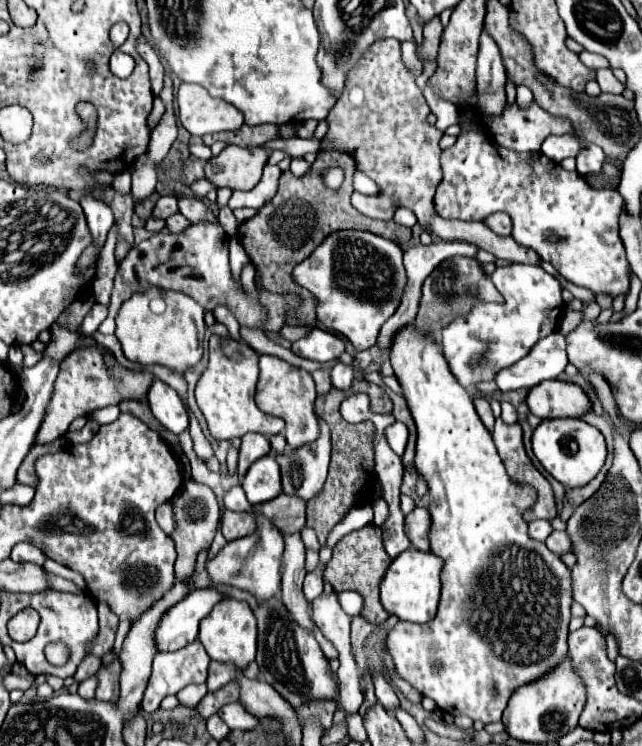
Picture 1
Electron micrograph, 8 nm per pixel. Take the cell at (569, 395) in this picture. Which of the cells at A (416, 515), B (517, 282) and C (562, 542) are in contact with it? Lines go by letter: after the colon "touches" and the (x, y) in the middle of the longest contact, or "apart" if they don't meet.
A: apart
B: apart
C: apart

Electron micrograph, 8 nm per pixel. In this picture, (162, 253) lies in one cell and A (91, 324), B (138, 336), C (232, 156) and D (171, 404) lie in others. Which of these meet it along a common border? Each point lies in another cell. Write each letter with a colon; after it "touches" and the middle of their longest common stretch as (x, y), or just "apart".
A: touches (103, 320)
B: touches (163, 289)
C: apart
D: apart

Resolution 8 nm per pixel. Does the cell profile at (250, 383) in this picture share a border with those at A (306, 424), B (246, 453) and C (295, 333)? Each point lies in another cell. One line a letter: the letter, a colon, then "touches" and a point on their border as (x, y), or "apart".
A: touches (255, 400)
B: touches (256, 432)
C: apart

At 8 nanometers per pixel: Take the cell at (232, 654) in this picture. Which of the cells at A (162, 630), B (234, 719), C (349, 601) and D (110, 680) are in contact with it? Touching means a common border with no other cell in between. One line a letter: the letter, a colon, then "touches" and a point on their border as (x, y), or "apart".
A: touches (206, 616)
B: apart
C: apart
D: apart

